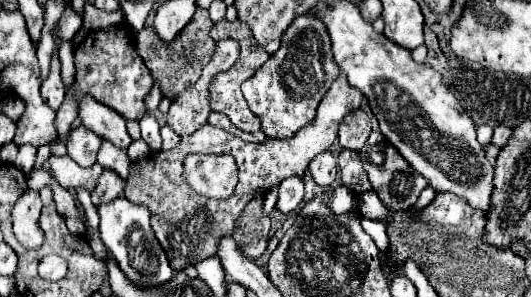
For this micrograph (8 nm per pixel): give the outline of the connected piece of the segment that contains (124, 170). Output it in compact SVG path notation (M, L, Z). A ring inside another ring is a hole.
M102 140L102 146L100 146L100 150L98 150L98 164L104 166L106 170L116 172L122 180L128 178L130 162L128 162L126 150L114 148L114 144L110 144L110 142L106 142L106 140Z

